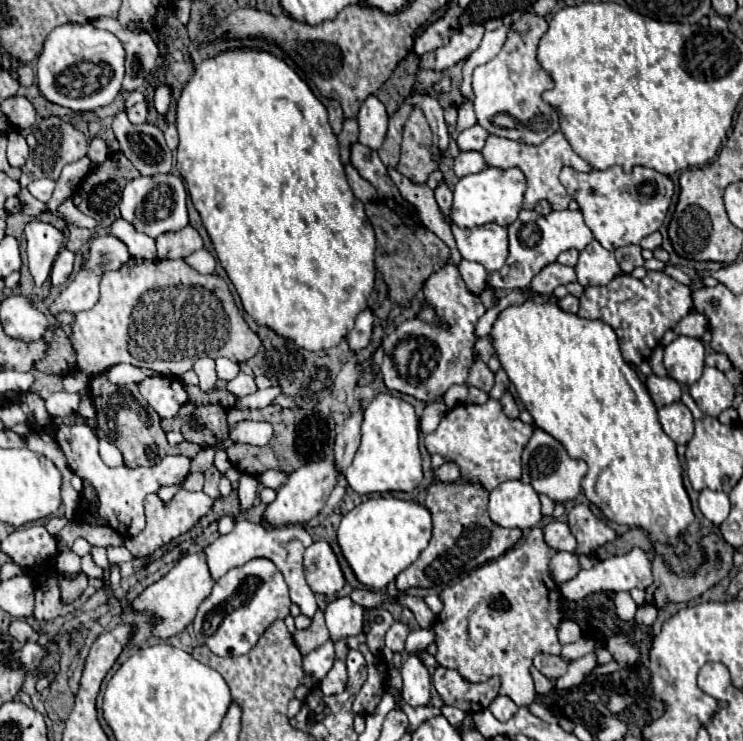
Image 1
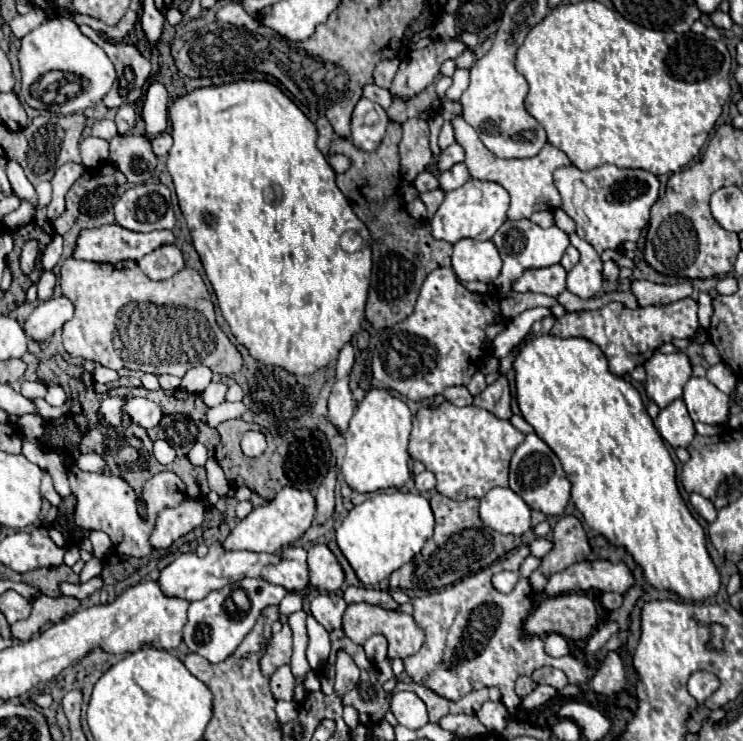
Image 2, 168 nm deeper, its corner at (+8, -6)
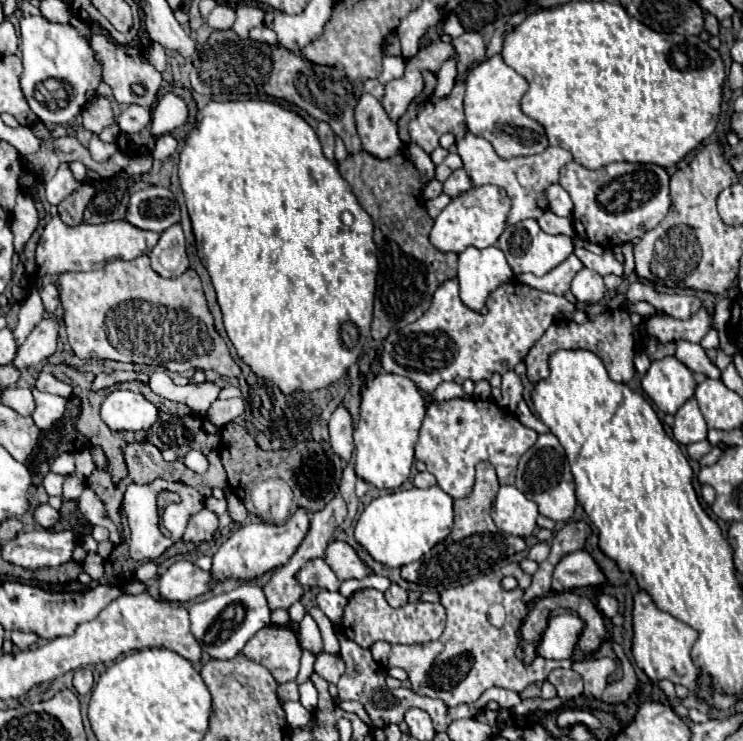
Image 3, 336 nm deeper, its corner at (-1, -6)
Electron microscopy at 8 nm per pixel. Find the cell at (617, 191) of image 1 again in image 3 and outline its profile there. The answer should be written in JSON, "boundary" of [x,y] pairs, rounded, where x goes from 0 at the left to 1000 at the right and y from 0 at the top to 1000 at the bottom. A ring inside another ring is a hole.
{"boundary":[[[767,219],[754,232],[754,251],[773,273],[773,308],[783,324],[810,329],[816,335],[864,321],[886,305],[902,281],[899,235],[883,221],[826,219],[810,229],[789,229],[778,219]]]}

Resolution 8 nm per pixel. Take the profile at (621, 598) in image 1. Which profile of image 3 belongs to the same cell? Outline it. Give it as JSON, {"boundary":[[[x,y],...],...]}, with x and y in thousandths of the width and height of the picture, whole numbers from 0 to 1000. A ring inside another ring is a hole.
{"boundary":[[[802,888],[791,893],[773,893],[770,904],[786,915],[786,937],[808,942],[818,923],[818,912],[829,904],[829,896],[821,888]]]}

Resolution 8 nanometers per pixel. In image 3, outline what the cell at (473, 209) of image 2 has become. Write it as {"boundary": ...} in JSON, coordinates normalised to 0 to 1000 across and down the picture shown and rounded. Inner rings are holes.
{"boundary":[[[638,251],[619,265],[608,267],[608,273],[592,286],[579,313],[579,327],[595,340],[614,340],[619,343],[630,332],[654,335],[668,329],[673,316],[681,308],[681,291],[686,286],[686,267],[670,251]]]}

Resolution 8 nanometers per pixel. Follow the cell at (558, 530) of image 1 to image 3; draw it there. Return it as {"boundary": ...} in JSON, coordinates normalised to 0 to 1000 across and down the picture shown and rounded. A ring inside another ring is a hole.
{"boundary":[[[724,731],[724,734],[719,734],[719,737],[713,740],[711,753],[713,753],[713,756],[721,756],[721,758],[729,758],[729,756],[735,756],[738,748],[740,748],[740,737],[738,737],[735,731]]]}

